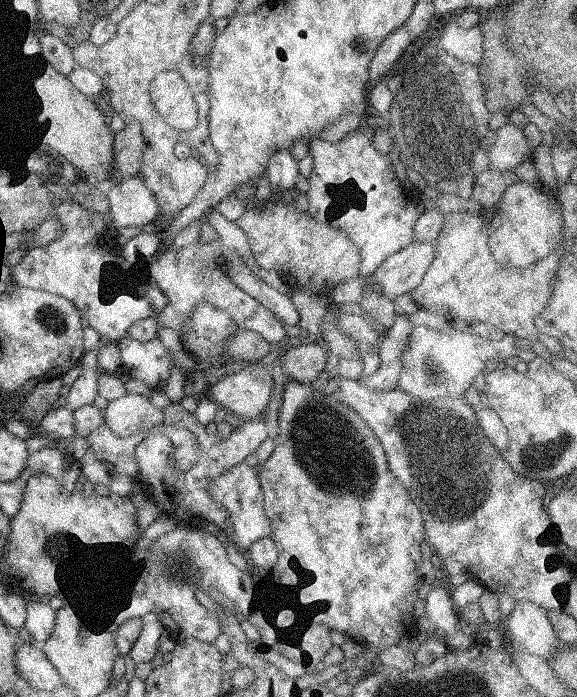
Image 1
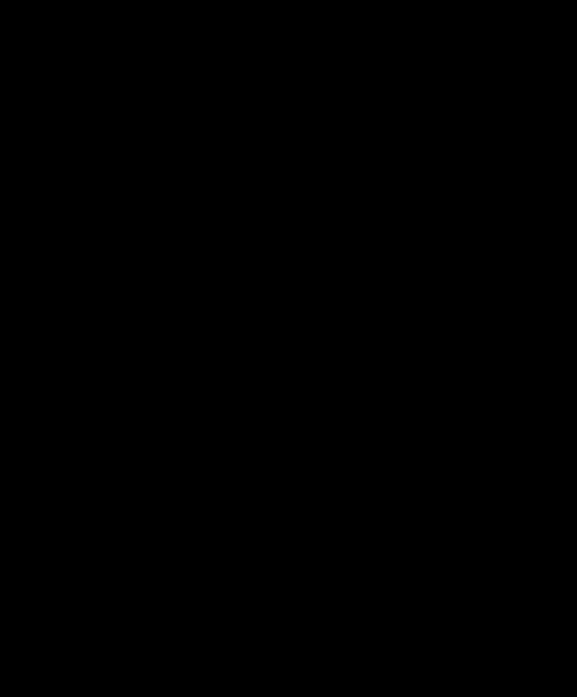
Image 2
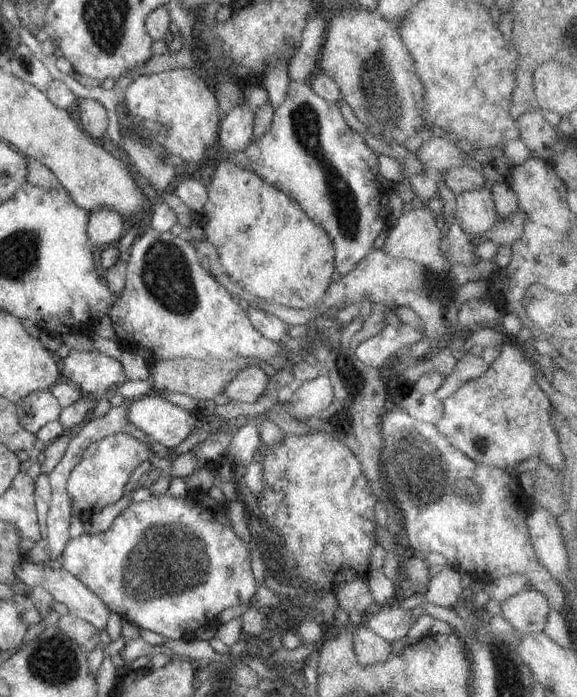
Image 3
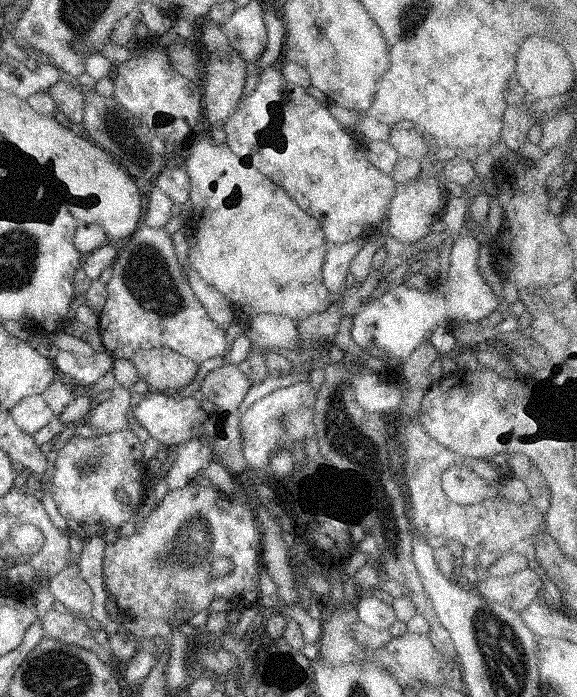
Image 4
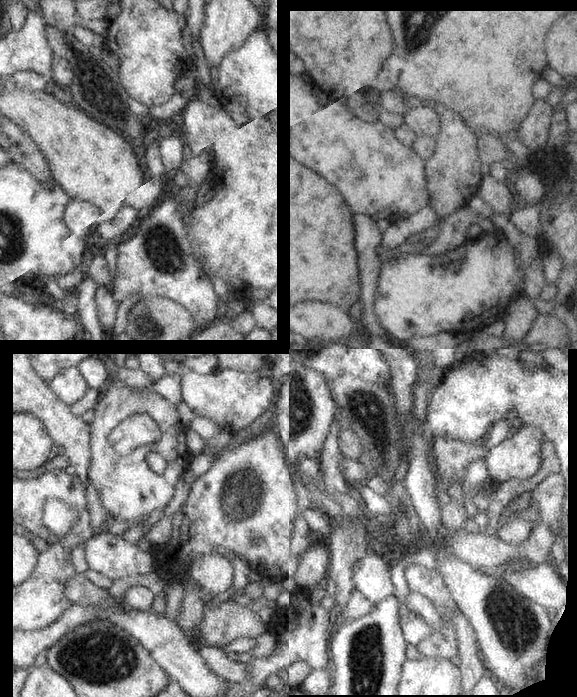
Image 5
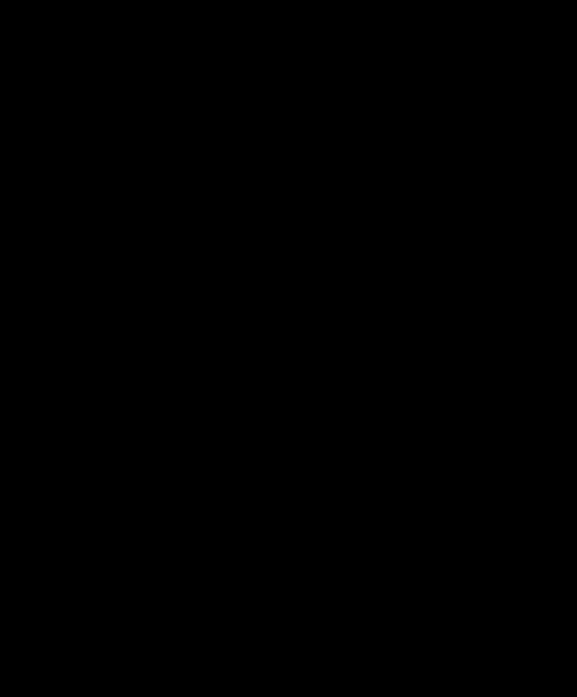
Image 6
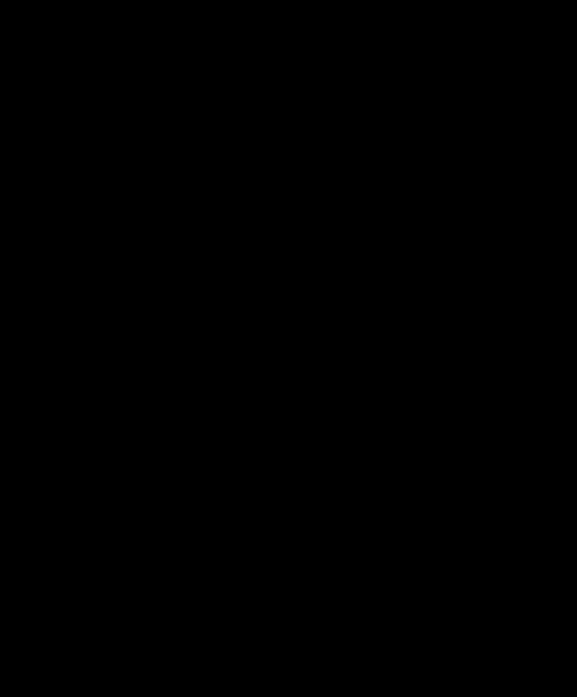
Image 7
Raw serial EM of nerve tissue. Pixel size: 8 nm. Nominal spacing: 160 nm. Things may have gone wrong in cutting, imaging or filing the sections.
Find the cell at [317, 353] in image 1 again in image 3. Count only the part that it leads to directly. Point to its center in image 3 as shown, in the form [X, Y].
[251, 385]

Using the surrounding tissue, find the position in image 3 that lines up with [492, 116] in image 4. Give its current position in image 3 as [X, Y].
[505, 127]

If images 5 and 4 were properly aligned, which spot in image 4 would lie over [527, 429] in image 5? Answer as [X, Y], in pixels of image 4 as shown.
[509, 459]

